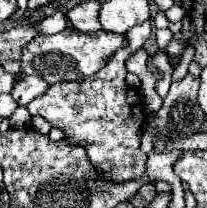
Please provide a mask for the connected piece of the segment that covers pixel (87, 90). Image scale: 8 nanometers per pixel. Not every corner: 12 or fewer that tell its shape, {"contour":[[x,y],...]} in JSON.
{"contour":[[151,21],[103,69],[29,103],[113,183],[145,173],[143,107],[125,61]]}

